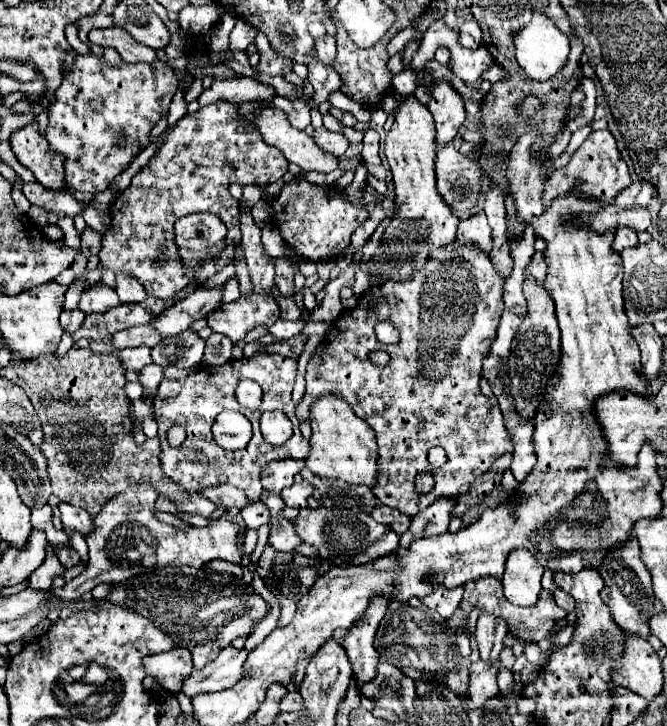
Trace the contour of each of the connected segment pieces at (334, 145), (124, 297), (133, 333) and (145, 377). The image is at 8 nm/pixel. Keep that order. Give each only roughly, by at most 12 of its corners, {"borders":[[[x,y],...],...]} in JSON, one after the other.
{"borders":[[[314,130],[314,142],[334,156],[350,148],[342,134]],[[128,272],[116,274],[120,302],[142,302],[144,286]],[[136,326],[112,336],[114,348],[156,346],[162,336],[150,326]],[[148,364],[138,372],[146,394],[156,394],[164,368]]]}

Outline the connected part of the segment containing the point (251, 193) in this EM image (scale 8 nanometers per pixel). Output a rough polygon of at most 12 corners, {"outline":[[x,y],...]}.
{"outline":[[242,186],[240,206],[252,208],[262,196],[260,186]]}

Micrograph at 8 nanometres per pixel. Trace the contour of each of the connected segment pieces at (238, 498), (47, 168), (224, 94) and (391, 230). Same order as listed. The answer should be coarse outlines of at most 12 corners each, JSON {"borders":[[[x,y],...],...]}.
{"borders":[[[232,484],[204,488],[200,492],[214,504],[242,508],[248,504],[244,492]],[[38,122],[12,132],[10,148],[48,190],[64,188],[64,158]],[[254,78],[218,80],[198,96],[206,106],[232,102],[272,100],[274,88]],[[412,58],[392,76],[402,102],[386,136],[398,212],[382,240],[454,242],[436,192],[436,130],[414,96]]]}

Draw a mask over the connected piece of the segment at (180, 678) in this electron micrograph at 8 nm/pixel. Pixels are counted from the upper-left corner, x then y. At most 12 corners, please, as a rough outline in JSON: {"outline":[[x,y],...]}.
{"outline":[[186,648],[144,658],[146,674],[178,692],[192,674]]}

